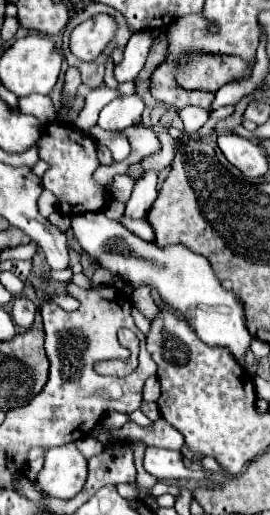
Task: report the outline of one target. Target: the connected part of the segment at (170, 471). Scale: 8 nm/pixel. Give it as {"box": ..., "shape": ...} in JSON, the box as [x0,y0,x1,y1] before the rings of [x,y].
{"box":[144,447,210,482],"shape":[[[146,447],[144,455],[144,469],[152,473],[160,481],[170,481],[170,479],[193,479],[197,482],[210,480],[210,472],[189,471],[184,467],[182,453],[180,451],[170,451],[170,449],[160,449],[160,447]]]}

